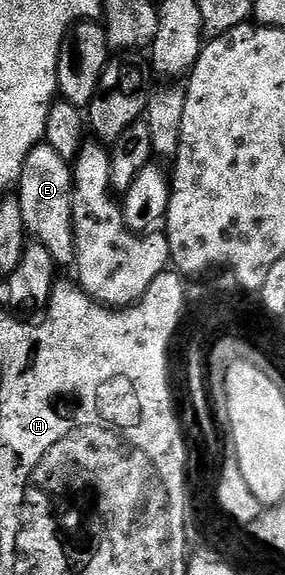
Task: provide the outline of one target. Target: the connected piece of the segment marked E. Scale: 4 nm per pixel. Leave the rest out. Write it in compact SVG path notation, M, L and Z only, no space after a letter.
M46 143L36 144L23 163L22 174L16 187L16 195L22 211L23 224L29 235L48 250L59 267L71 267L75 263L76 248L73 245L73 182L72 166Z

